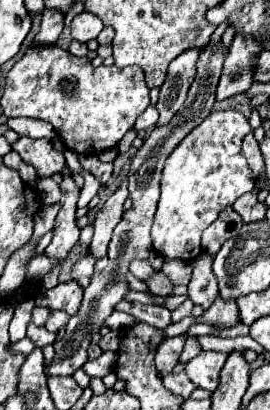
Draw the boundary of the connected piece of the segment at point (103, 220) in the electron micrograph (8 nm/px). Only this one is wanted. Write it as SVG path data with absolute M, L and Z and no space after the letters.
M121 180L119 188L113 192L113 196L105 202L105 206L95 214L95 234L91 242L91 254L95 258L103 258L109 238L113 234L113 228L119 224L123 214L123 202L129 198L127 192L127 180Z

